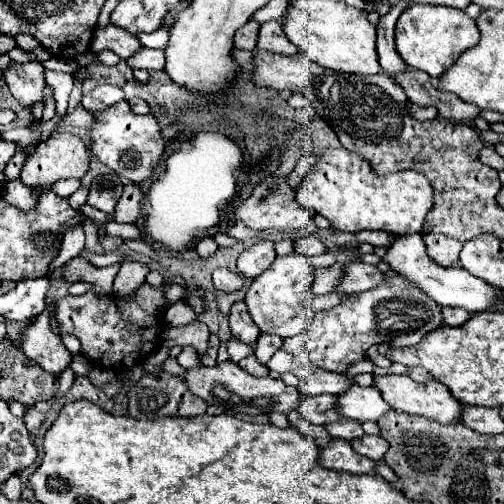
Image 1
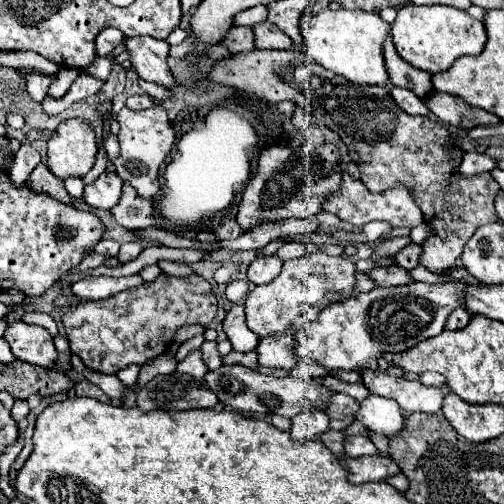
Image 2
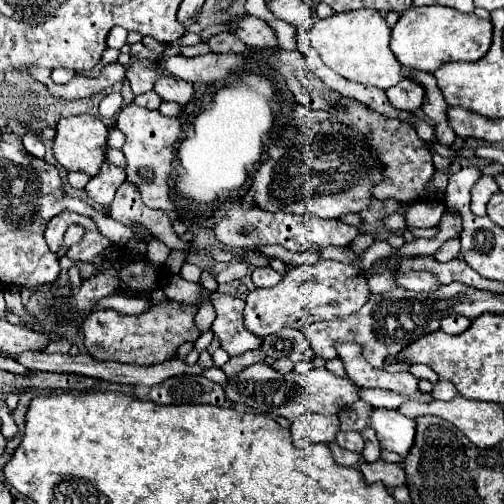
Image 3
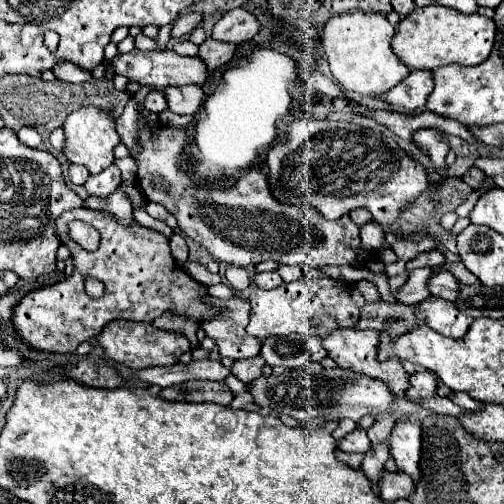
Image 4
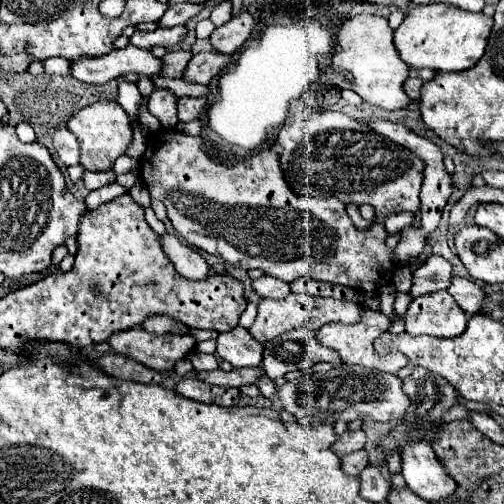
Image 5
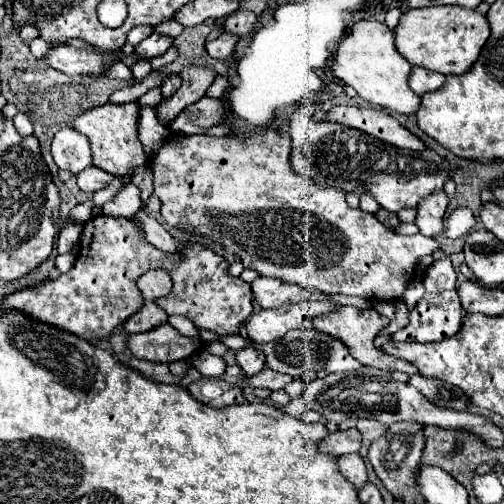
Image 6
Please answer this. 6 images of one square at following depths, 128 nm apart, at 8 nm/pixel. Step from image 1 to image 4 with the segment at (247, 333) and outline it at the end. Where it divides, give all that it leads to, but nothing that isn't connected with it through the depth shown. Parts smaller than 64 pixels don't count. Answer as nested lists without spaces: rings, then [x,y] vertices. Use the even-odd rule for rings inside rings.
[[[204,296],[204,302],[210,306],[218,306],[220,314],[214,316],[214,320],[204,320],[200,326],[204,328],[206,336],[214,338],[220,356],[228,356],[232,360],[242,360],[242,358],[252,358],[260,354],[260,340],[246,334],[246,324],[248,324],[248,312],[250,312],[250,302],[242,296],[236,298],[216,298],[216,296]]]

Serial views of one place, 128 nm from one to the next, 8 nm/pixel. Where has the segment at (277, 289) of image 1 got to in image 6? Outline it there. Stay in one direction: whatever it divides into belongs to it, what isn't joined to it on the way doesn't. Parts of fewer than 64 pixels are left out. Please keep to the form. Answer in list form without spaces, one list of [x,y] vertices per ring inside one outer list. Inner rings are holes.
[[[304,300],[298,304],[286,304],[274,310],[260,310],[246,322],[248,336],[252,342],[264,344],[284,336],[288,330],[312,328],[316,316],[330,314],[334,304],[330,300]]]

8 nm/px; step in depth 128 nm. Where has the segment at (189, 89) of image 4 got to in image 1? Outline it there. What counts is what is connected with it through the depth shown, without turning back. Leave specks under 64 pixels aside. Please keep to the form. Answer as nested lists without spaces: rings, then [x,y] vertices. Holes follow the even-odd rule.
[[[108,24],[104,28],[96,28],[90,46],[94,52],[108,48],[114,54],[118,54],[122,60],[128,60],[134,52],[138,52],[142,48],[142,44],[138,42],[136,36],[132,36],[130,32],[114,26],[114,24]]]

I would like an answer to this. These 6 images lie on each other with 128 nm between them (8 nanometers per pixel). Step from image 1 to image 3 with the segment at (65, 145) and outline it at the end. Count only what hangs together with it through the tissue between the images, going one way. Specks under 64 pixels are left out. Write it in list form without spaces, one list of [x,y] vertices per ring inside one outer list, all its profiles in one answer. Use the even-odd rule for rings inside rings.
[[[78,114],[78,116],[68,116],[62,118],[56,124],[56,136],[54,136],[54,156],[58,160],[58,164],[62,168],[66,168],[68,172],[76,170],[76,172],[86,172],[88,176],[96,176],[106,152],[106,136],[108,130],[102,124],[100,118],[94,118],[90,114]]]

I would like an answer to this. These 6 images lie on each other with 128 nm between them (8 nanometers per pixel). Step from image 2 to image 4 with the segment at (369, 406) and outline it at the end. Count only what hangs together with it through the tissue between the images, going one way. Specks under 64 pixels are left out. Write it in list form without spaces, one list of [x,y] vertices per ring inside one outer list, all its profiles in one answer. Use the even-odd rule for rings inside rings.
[[[400,422],[394,424],[390,436],[388,436],[390,452],[392,458],[396,460],[398,468],[402,472],[408,472],[412,480],[420,480],[420,448],[422,448],[422,436],[420,436],[420,426],[410,424],[410,422]]]

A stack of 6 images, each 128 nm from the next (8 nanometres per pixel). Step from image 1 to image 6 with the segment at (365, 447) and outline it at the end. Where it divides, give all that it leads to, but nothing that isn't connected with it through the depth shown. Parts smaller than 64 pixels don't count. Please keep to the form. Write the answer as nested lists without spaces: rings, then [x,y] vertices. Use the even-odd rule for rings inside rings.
[[[350,428],[348,432],[336,432],[336,434],[330,434],[320,444],[320,452],[338,458],[338,456],[344,456],[344,454],[350,454],[350,452],[358,452],[360,440],[362,440],[362,436],[356,428]]]

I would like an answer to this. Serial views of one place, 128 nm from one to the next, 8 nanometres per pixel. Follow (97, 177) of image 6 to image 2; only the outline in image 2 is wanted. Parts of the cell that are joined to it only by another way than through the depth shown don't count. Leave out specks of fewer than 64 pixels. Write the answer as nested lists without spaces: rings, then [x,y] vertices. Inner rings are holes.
[[[104,172],[104,174],[98,176],[96,182],[92,182],[90,186],[84,188],[82,198],[92,208],[112,210],[120,200],[120,192],[122,192],[120,176],[116,176],[112,172]]]

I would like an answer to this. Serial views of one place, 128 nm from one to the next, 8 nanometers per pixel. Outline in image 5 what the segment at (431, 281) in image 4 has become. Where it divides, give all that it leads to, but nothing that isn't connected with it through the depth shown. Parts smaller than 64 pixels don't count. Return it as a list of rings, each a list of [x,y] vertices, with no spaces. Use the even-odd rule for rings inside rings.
[[[452,276],[452,278],[450,278],[448,292],[450,292],[450,296],[456,300],[456,304],[458,304],[466,314],[470,314],[470,316],[478,312],[478,306],[480,306],[480,302],[484,300],[484,290],[482,290],[476,282],[466,280],[466,278],[458,278],[458,276]]]

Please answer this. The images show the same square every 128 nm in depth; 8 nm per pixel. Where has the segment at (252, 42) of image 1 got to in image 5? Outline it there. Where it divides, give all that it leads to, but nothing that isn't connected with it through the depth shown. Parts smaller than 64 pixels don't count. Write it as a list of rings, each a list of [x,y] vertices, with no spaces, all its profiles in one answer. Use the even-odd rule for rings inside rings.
[[[200,52],[196,54],[186,70],[184,70],[184,80],[196,82],[196,84],[208,84],[216,74],[222,72],[222,68],[228,64],[228,56],[222,52]]]

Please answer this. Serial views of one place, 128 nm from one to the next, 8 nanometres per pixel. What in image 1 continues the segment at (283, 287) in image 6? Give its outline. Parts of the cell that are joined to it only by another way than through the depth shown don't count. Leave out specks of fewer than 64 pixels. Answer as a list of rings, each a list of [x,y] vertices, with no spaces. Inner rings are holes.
[[[262,240],[262,242],[256,242],[254,246],[250,246],[248,250],[244,250],[240,256],[238,256],[238,272],[246,278],[256,278],[260,276],[264,270],[270,268],[272,260],[276,258],[276,252],[274,252],[274,244],[268,242],[268,240]]]

